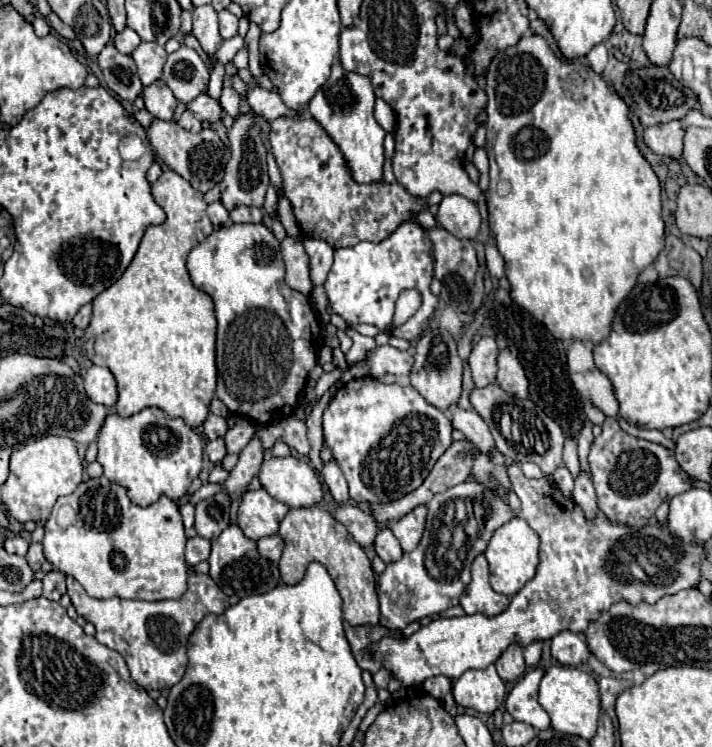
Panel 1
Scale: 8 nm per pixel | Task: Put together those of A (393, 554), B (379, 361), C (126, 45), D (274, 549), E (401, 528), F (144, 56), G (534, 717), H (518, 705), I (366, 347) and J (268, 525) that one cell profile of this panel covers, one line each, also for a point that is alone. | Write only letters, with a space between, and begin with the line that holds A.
A
B
C
D
E
F
G H
I
J

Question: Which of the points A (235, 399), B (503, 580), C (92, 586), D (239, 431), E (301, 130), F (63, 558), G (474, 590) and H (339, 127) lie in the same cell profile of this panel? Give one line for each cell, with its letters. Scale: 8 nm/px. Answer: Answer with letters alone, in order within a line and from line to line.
A
B
C F
D
E
G
H

